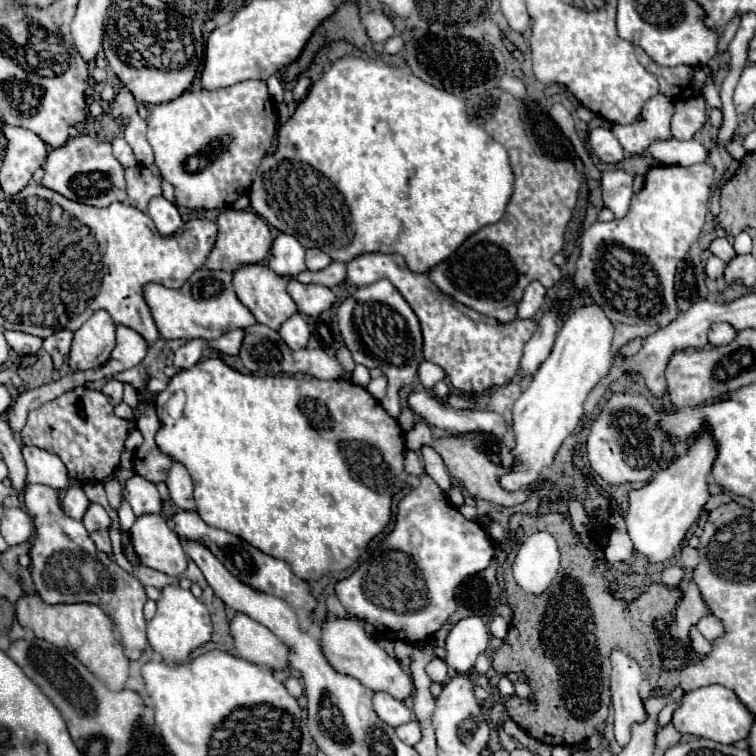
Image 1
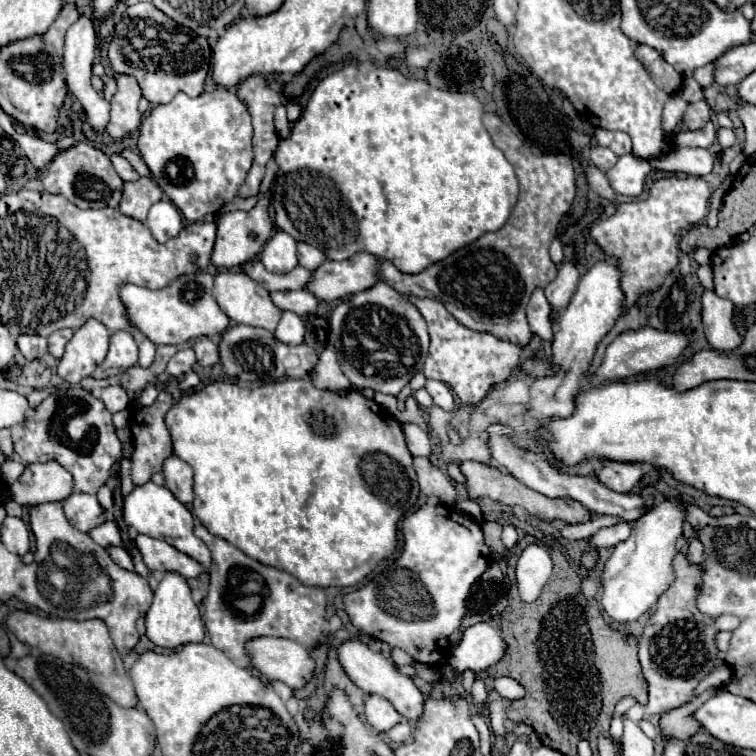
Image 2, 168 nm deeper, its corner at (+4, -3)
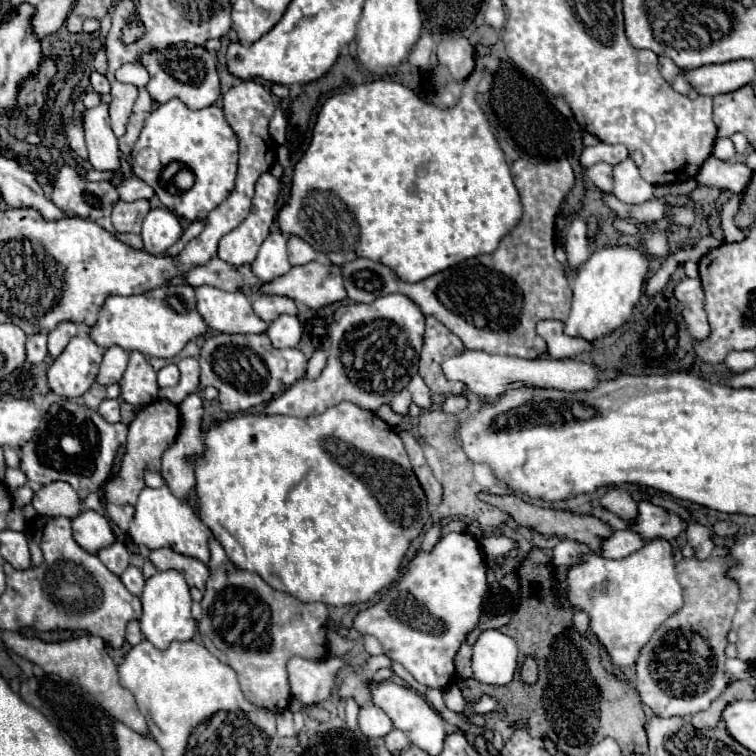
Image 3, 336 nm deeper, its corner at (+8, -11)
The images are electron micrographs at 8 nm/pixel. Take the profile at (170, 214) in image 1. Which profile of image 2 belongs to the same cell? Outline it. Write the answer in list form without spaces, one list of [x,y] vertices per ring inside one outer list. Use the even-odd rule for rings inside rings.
[[[158,201],[150,207],[148,221],[146,221],[150,233],[158,243],[166,243],[170,237],[178,235],[184,227],[182,213],[172,201]]]

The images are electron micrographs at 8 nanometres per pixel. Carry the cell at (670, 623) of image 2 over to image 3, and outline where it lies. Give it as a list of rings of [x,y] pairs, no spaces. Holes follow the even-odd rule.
[[[716,547],[704,561],[694,557],[682,559],[676,571],[682,571],[680,583],[684,587],[684,607],[668,617],[652,639],[642,647],[636,661],[636,689],[644,705],[660,717],[688,717],[710,707],[710,703],[724,691],[728,677],[724,671],[726,635],[738,605],[738,585],[726,577],[732,565],[726,557],[728,549]]]

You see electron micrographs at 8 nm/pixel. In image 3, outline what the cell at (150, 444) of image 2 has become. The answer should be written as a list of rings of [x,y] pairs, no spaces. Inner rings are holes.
[[[156,399],[154,403],[142,407],[136,413],[134,421],[128,425],[128,443],[126,443],[122,467],[120,473],[106,483],[104,497],[116,505],[134,505],[138,493],[146,487],[144,473],[160,469],[160,457],[166,449],[170,449],[176,443],[178,433],[180,433],[180,411],[174,403],[166,399]]]

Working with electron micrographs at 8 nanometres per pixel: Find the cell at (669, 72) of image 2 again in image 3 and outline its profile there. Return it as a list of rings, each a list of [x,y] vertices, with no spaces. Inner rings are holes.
[[[660,57],[660,73],[662,73],[662,77],[666,79],[666,83],[672,85],[674,79],[676,79],[676,75],[680,73],[680,69],[678,69],[668,57]]]

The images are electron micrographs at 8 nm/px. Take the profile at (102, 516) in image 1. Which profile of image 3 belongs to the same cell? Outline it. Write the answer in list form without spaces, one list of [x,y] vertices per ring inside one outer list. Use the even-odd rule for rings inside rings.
[[[112,543],[100,549],[96,555],[114,575],[120,575],[128,567],[128,559],[130,559],[130,553],[122,543]]]

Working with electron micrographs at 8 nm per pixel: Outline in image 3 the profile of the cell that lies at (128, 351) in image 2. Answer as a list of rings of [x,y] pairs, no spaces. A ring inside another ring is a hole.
[[[116,345],[108,347],[96,381],[104,387],[118,383],[126,371],[126,365],[128,365],[128,351],[124,351],[122,347],[116,347]]]

